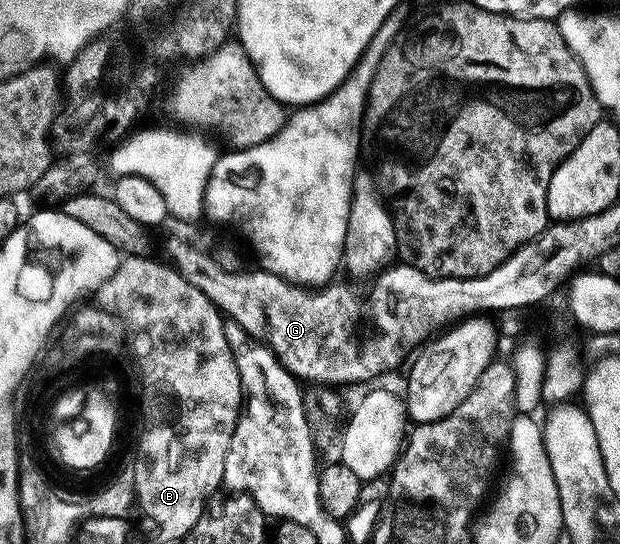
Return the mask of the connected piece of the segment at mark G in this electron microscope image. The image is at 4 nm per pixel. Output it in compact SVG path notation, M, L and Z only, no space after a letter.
M245 269L241 273L231 274L230 279L240 282L235 291L210 289L206 291L208 299L221 314L237 322L252 336L259 334L260 323L265 319L269 348L282 365L287 367L289 373L299 380L308 379L310 383L326 387L370 381L396 367L398 369L408 354L401 345L384 343L383 334L378 331L359 344L360 355L356 361L352 357L352 351L338 353L338 347L334 347L334 329L338 329L338 317L346 317L347 284L330 283L313 291L261 269Z

